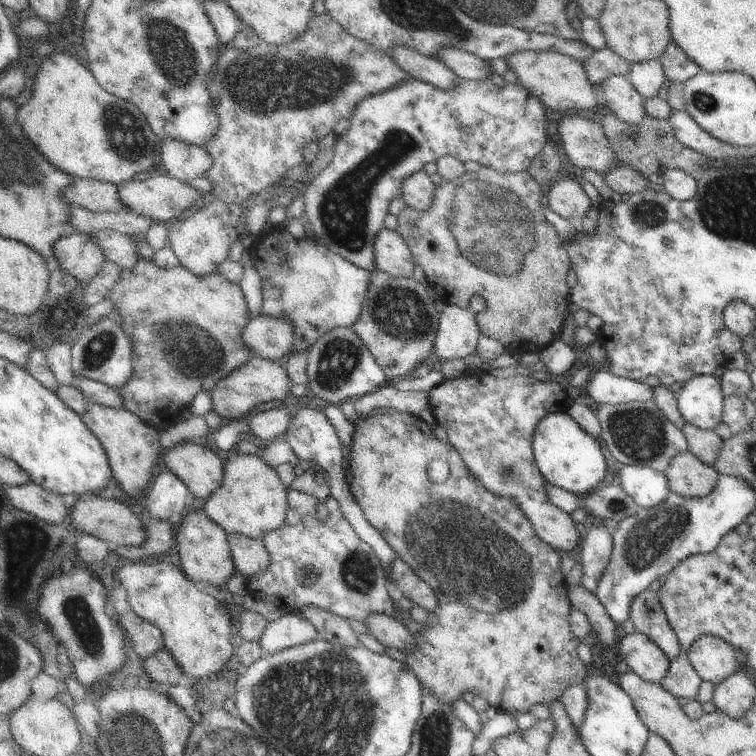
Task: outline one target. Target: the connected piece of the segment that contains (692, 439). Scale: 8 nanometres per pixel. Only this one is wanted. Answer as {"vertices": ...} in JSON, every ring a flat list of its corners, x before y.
{"vertices":[[689,423,685,424,682,432,689,452,703,464,714,467,722,451,722,438,712,430,701,430]]}

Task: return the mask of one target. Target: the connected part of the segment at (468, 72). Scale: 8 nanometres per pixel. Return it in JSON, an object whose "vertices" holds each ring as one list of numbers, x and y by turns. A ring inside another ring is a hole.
{"vertices":[[455,47,440,50,434,58,448,66,462,81,488,79,493,71,490,60,476,57,474,54]]}

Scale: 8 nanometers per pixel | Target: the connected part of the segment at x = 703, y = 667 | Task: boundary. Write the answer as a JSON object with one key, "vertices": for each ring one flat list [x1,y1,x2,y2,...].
{"vertices":[[701,635,688,650,689,662,702,681,710,681,714,686,729,678,739,670,738,653,725,642,722,636]]}

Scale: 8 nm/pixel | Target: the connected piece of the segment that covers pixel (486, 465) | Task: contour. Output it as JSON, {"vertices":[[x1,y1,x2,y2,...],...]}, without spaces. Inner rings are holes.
{"vertices":[[477,371,473,374,464,373,455,380,445,380,436,388,434,387,429,392,428,407,438,425,446,428,448,441,462,456,473,478,480,481,488,491,501,497,511,497,527,515,533,530,543,542,556,551,563,550,574,554,582,544,582,527,575,524,571,515,556,506,554,497,546,493,545,484,548,482,540,473,532,451,533,434,538,422,548,414,567,411,570,401,567,387,564,388,554,379,541,382,532,376,521,375,494,378,486,371]]}

